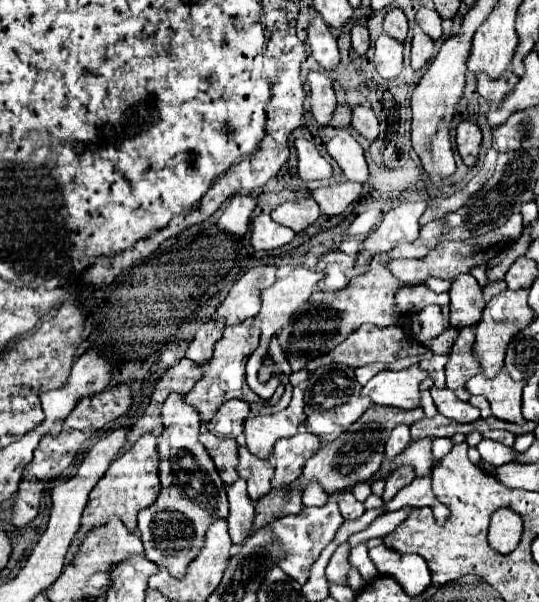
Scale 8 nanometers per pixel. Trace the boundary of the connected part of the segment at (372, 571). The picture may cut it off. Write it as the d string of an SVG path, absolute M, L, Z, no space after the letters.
M360 544L360 546L352 548L352 552L350 552L350 566L356 568L366 582L372 582L372 580L378 576L376 566L374 566L372 560L368 558L368 548L366 548L366 544Z

